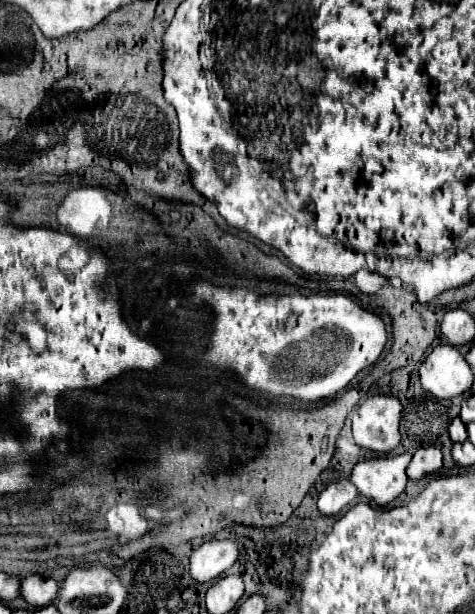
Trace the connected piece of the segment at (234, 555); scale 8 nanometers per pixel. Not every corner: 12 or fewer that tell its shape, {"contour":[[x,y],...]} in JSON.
{"contour":[[209,539],[189,557],[195,583],[217,579],[239,559],[233,539]]}

